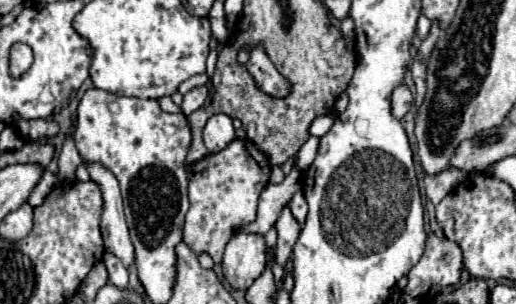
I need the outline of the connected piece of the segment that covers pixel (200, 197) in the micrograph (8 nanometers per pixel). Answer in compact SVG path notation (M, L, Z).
M234 139L222 151L210 153L190 165L190 209L184 223L184 241L196 251L196 255L206 251L214 263L222 261L224 245L230 241L232 229L256 219L256 203L268 177L268 157L250 139Z

